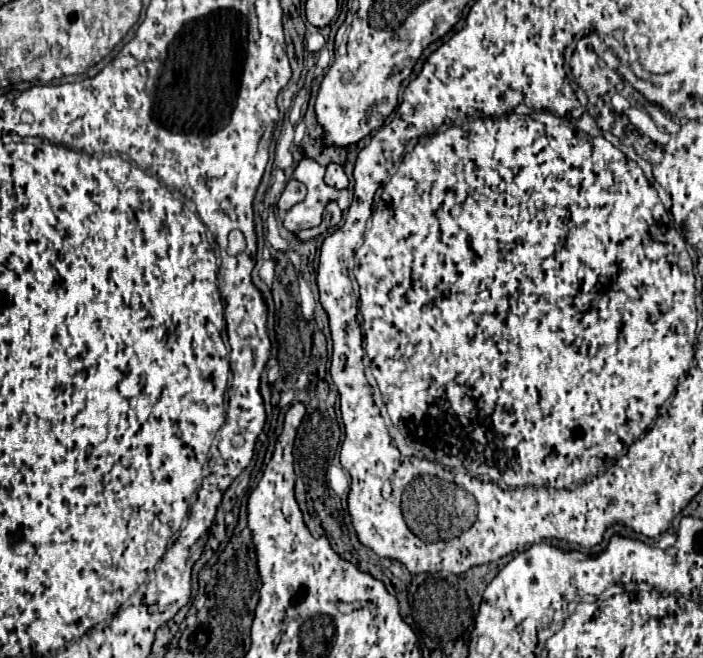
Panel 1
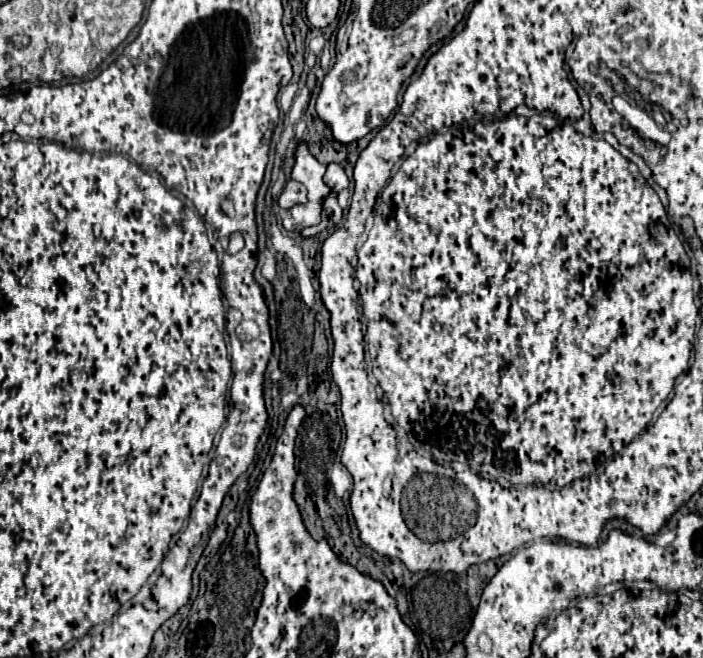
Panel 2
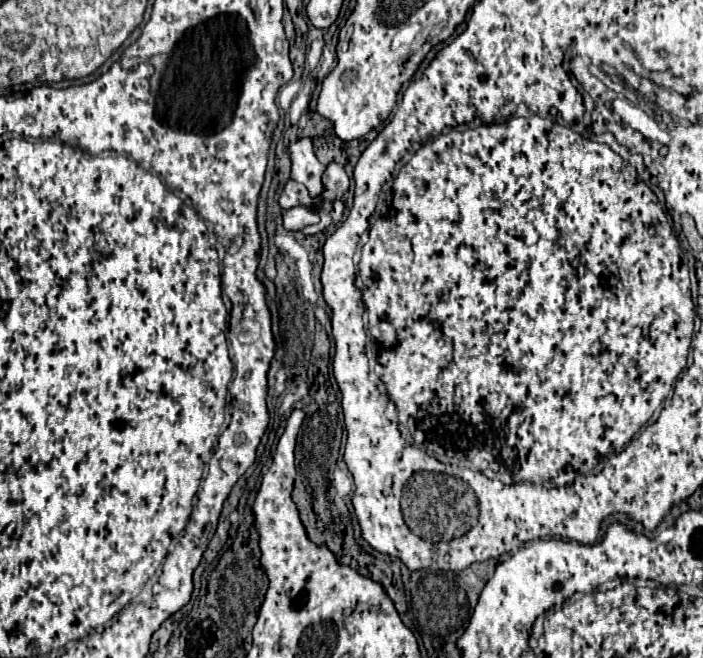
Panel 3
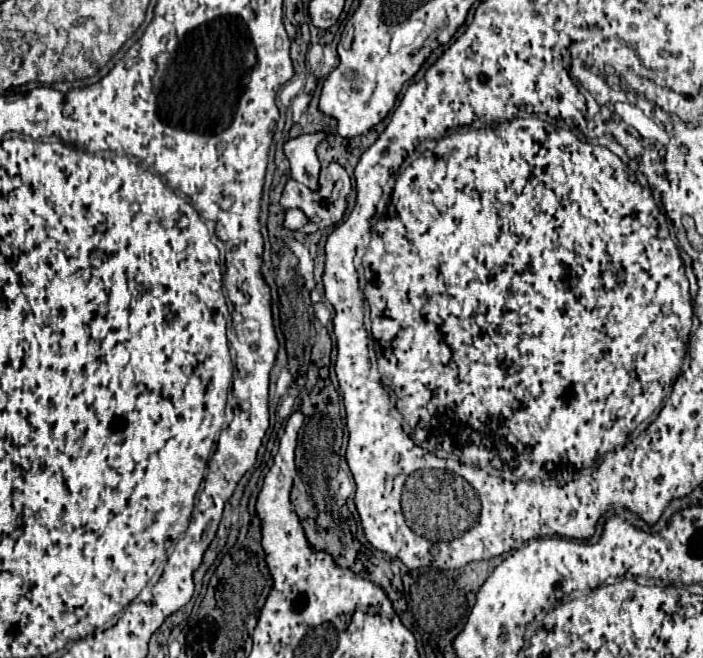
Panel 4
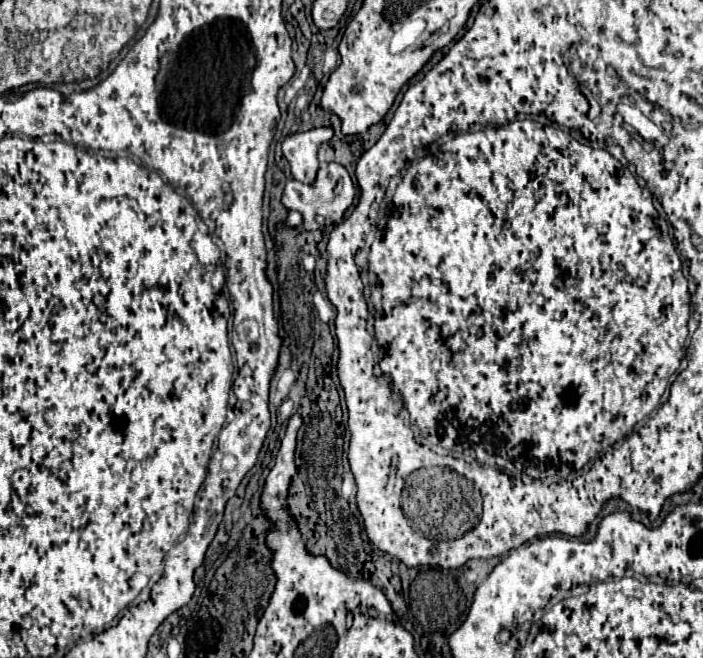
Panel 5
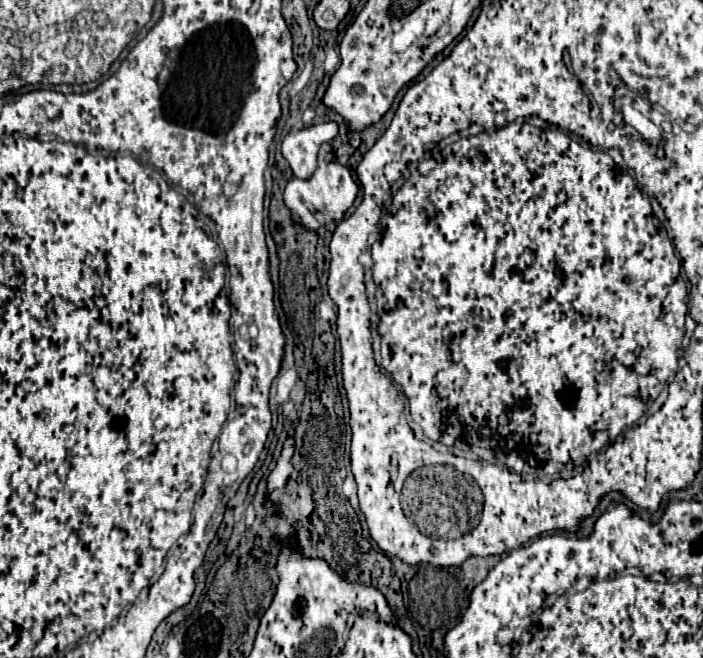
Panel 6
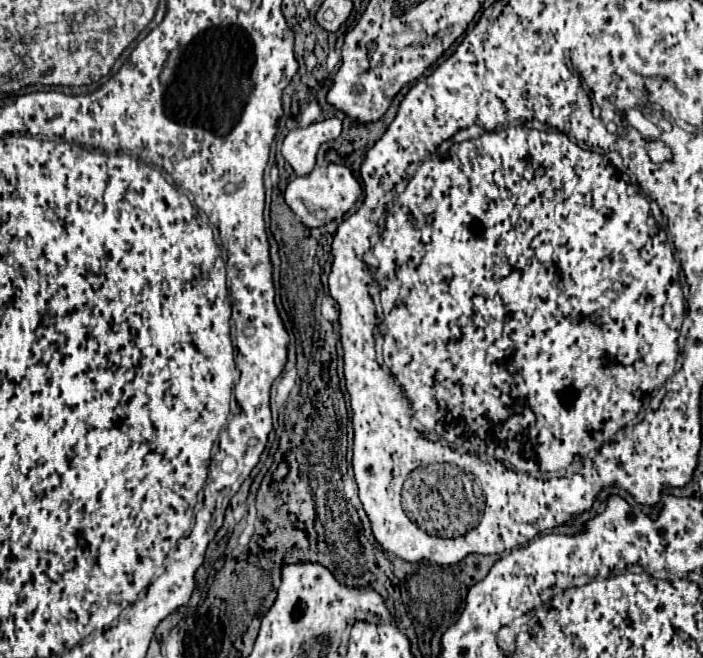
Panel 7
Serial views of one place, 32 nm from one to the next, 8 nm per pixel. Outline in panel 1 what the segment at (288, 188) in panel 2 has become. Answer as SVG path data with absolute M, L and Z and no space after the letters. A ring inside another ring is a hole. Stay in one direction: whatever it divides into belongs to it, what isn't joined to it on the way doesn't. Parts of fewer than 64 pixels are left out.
M298 180L296 182L288 182L284 192L282 192L282 196L280 196L280 200L278 200L278 208L280 210L290 210L294 204L302 202L304 196L306 196L304 184L300 184Z

